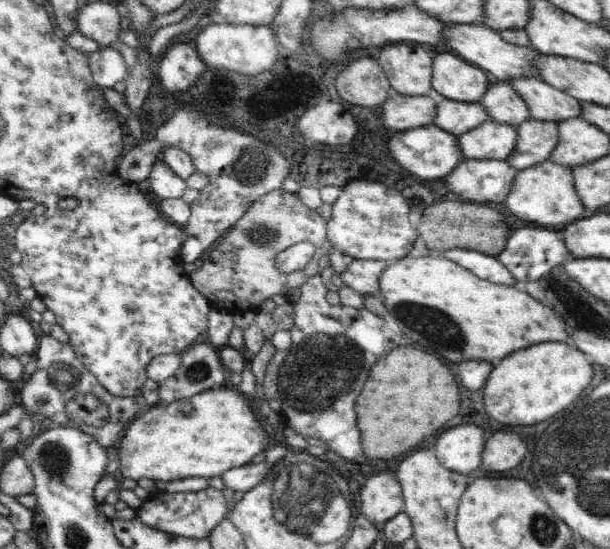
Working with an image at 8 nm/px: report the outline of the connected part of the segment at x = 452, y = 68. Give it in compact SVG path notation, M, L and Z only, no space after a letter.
M449 53L433 58L431 83L442 98L471 103L479 103L491 85L484 69Z

